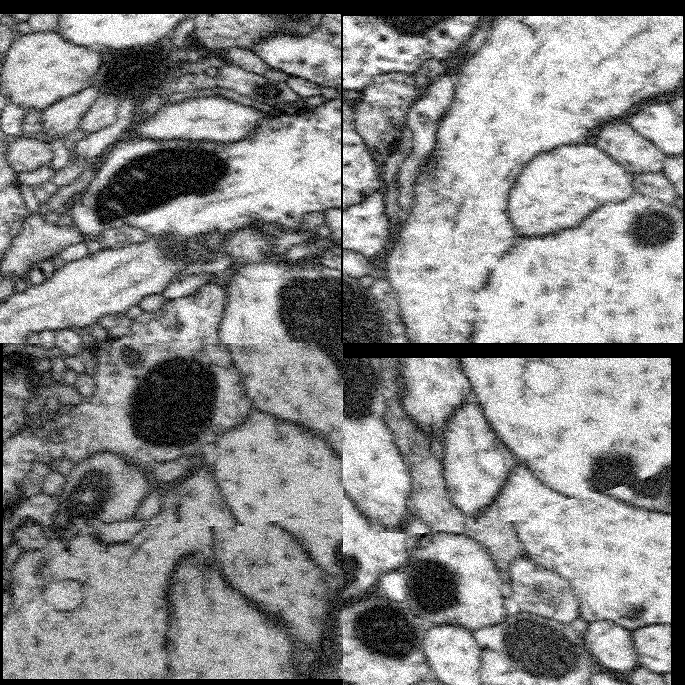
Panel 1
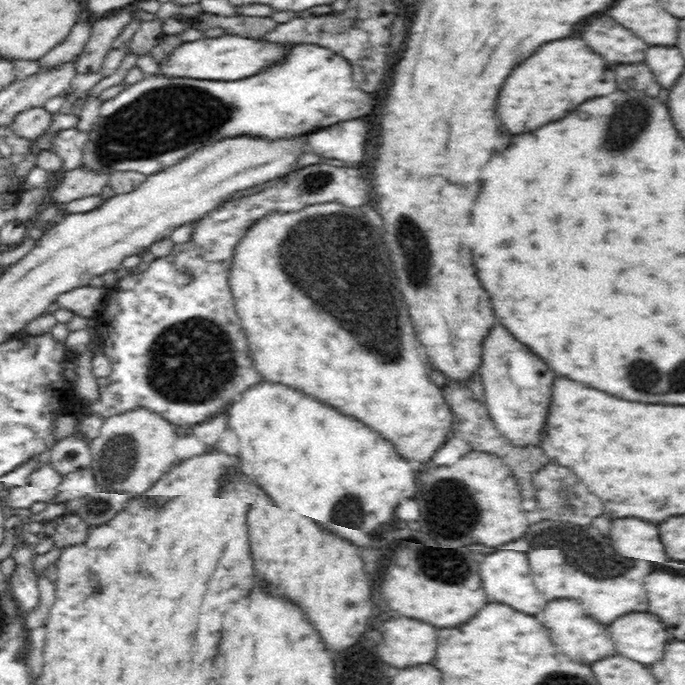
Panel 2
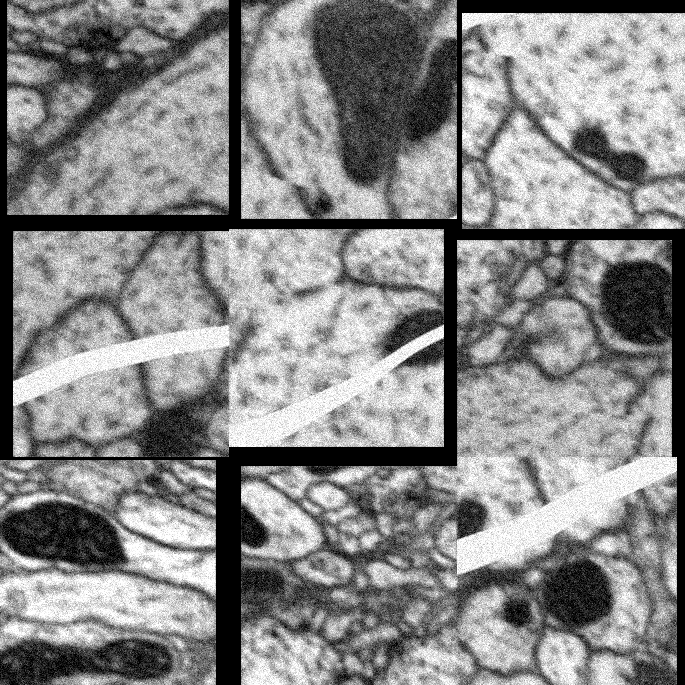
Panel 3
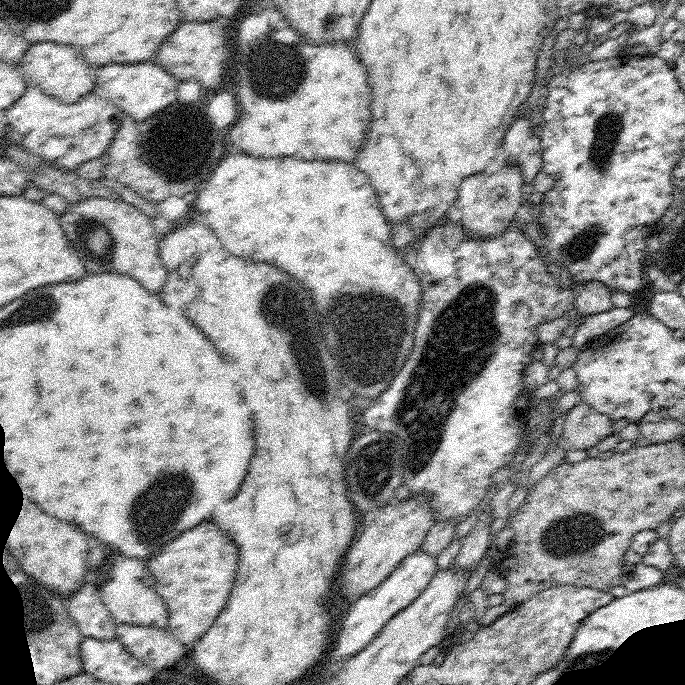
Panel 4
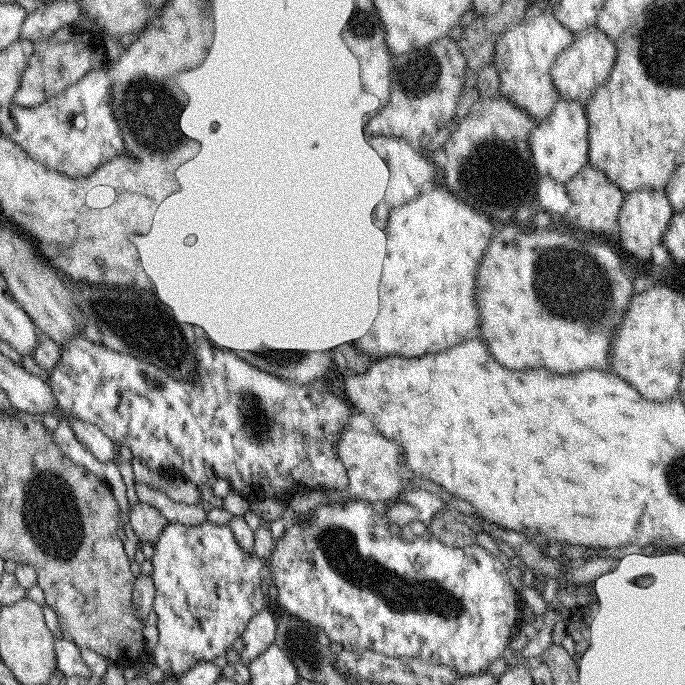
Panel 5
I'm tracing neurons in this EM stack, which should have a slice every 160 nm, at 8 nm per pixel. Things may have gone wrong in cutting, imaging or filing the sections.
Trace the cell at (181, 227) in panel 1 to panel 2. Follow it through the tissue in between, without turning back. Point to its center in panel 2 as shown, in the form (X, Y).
(150, 127)

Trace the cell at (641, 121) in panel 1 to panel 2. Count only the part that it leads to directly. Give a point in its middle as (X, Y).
(638, 11)

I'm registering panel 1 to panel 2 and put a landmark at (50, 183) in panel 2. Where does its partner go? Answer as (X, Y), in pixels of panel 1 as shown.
(62, 224)

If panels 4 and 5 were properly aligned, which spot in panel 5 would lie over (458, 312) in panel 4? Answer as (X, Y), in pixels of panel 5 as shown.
(286, 434)

